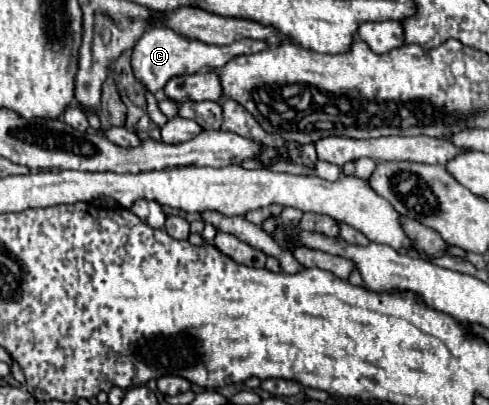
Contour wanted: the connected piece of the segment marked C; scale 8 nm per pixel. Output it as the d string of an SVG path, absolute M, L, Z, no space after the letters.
M152 26L144 32L144 36L136 42L134 52L132 52L132 68L134 76L138 82L142 82L152 94L160 92L164 84L174 78L174 76L184 76L184 74L196 74L204 68L222 68L226 62L230 62L236 56L244 54L256 54L266 50L268 44L260 40L236 40L234 44L228 46L214 46L214 44L204 44L200 40L186 38L182 34L176 34L168 26Z

